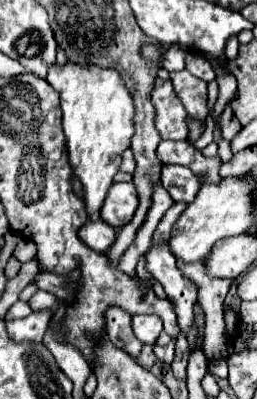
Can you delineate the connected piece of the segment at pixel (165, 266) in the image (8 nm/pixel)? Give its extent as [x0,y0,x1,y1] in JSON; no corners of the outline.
[146,245,196,333]

